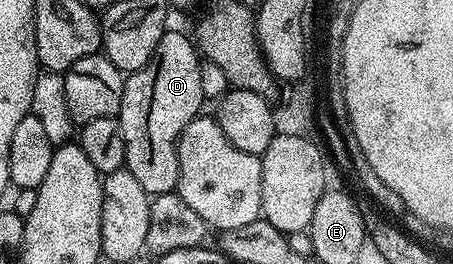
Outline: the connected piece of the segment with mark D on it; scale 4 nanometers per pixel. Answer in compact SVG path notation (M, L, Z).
M165 30L162 41L158 41L158 49L154 49L154 57L142 69L131 72L124 80L122 105L120 106L119 120L122 137L126 145L124 158L126 169L138 177L138 185L146 189L150 197L158 195L171 195L176 191L178 181L178 153L176 142L186 125L201 114L200 106L206 103L202 93L202 73L200 65L201 56L198 48L191 38L188 39L180 31Z

